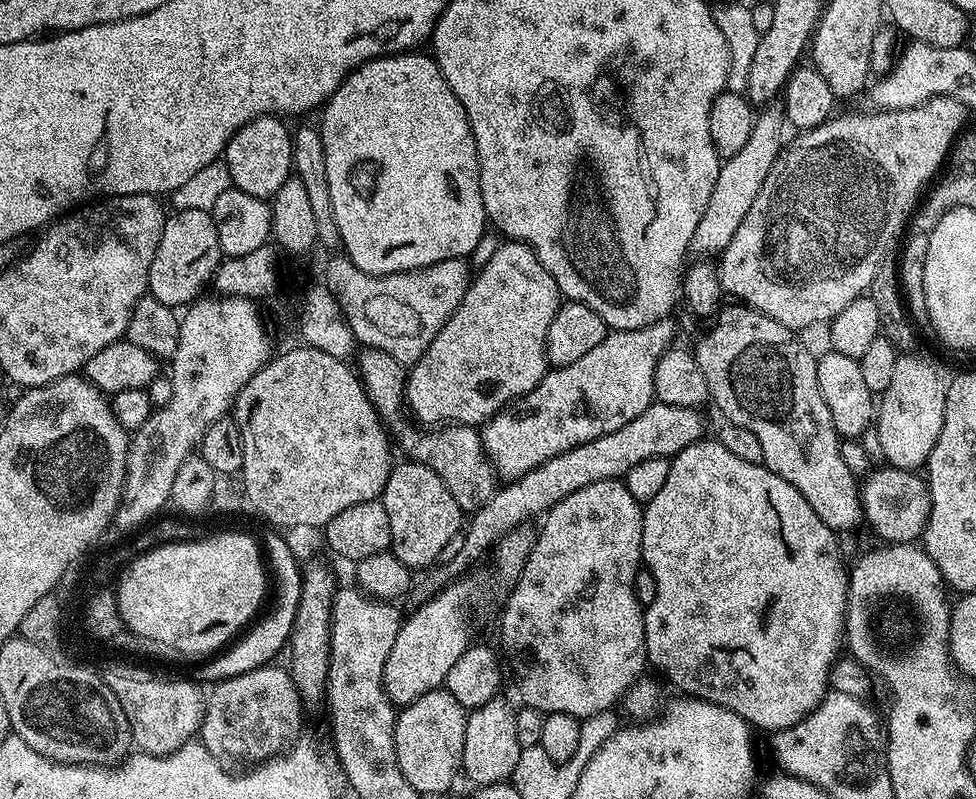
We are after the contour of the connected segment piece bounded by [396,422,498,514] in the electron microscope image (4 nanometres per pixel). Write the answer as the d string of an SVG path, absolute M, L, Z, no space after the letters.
M448 422L428 430L432 432L423 432L415 428L420 426L412 424L404 424L396 432L401 450L408 455L405 457L422 466L430 466L430 470L446 482L446 490L450 490L454 502L458 502L461 513L471 514L481 508L498 487L494 469L483 453L481 433L471 424Z

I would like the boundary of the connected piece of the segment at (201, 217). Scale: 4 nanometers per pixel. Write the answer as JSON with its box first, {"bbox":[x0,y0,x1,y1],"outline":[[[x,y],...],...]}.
{"bbox":[148,211,221,310],"outline":[[[173,211],[165,219],[162,238],[158,242],[158,250],[154,254],[154,262],[150,262],[148,292],[154,298],[158,298],[158,302],[170,306],[173,310],[183,309],[185,306],[191,305],[203,293],[200,291],[207,284],[209,287],[217,268],[220,267],[221,259],[218,230],[212,221],[211,212]]]}

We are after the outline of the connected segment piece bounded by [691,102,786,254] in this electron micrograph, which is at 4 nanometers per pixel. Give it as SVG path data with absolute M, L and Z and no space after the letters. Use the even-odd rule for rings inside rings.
M773 102L755 113L750 138L746 138L742 150L721 163L718 182L714 182L714 190L710 193L710 202L706 202L706 210L698 222L698 230L694 230L691 246L693 253L719 254L730 242L730 238L734 238L734 230L738 230L742 218L746 218L754 198L758 198L758 190L762 190L762 182L766 182L766 174L770 174L770 166L774 166L784 149L784 128L786 129L786 117L783 103Z

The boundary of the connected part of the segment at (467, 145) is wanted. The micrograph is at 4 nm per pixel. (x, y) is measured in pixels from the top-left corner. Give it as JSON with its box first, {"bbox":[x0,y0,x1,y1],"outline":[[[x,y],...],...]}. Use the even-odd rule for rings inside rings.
{"bbox":[318,54,489,276],"outline":[[[420,54],[380,56],[353,68],[323,105],[324,117],[318,123],[343,255],[371,276],[471,257],[489,223],[482,202],[476,143],[466,110],[450,90],[435,59],[428,54],[416,55]]]}

